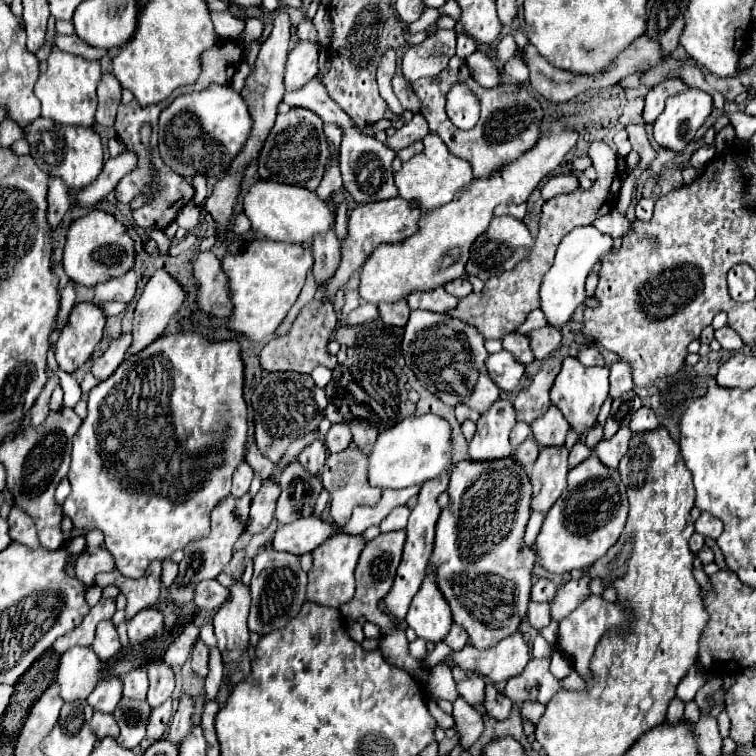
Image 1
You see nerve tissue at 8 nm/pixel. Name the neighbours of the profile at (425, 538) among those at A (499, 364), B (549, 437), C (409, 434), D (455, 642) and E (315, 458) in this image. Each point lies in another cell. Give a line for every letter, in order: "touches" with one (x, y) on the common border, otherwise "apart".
A: apart
B: apart
C: touches (435, 477)
D: apart
E: apart

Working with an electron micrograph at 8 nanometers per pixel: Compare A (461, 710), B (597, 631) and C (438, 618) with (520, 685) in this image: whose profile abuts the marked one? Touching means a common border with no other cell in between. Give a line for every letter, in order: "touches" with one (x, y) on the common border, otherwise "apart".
A: apart
B: touches (579, 674)
C: apart

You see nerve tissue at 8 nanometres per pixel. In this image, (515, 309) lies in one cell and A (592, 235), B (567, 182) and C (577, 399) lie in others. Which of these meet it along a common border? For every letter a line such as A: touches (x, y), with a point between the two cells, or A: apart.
A: touches (554, 257)
B: touches (561, 194)
C: apart

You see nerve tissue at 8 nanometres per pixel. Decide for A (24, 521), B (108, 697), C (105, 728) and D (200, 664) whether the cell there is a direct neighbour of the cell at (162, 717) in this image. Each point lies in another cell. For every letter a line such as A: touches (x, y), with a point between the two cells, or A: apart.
A: apart
B: apart
C: apart
D: apart

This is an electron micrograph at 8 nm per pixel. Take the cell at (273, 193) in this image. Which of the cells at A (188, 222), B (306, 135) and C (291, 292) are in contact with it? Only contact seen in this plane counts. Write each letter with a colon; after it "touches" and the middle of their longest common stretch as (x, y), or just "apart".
A: apart
B: touches (288, 183)
C: touches (280, 241)

